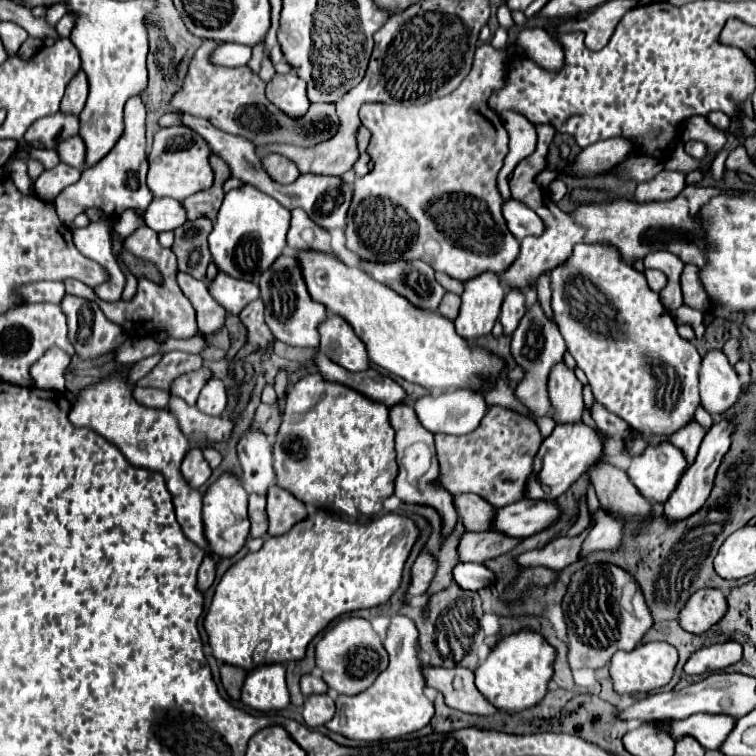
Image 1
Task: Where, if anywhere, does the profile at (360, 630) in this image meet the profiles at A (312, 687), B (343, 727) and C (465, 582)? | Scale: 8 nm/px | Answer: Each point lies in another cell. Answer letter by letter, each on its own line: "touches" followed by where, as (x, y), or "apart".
A: touches (325, 682)
B: touches (375, 679)
C: apart

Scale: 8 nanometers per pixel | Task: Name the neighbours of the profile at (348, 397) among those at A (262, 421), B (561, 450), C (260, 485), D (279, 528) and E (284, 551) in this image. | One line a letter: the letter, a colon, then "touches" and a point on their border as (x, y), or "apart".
A: touches (279, 425)
B: apart
C: touches (272, 462)
D: touches (292, 495)
E: touches (345, 517)

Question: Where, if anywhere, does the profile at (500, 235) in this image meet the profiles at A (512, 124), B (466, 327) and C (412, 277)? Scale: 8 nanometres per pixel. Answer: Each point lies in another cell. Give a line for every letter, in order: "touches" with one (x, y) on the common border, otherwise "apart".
A: touches (504, 158)
B: touches (481, 274)
C: touches (398, 260)

